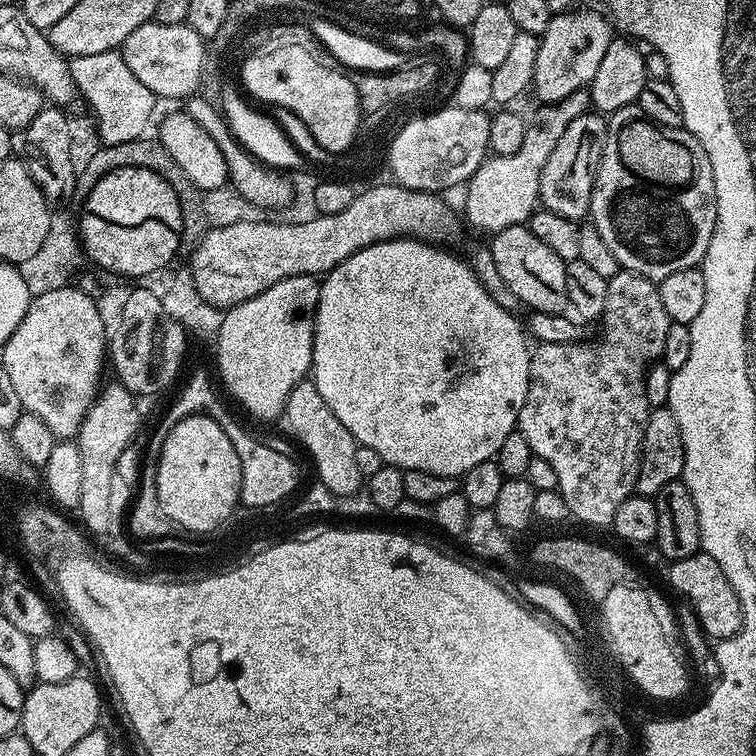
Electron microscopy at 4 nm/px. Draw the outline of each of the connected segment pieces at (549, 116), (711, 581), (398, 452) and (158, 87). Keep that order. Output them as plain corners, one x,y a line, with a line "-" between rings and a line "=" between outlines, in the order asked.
588,88
570,94
570,98
562,98
557,104
543,104
537,107
536,121
526,127
526,138
522,142
522,150
518,154
492,156
485,159
480,168
473,174
466,185
468,197
464,200
463,215
476,228
489,228
495,234
501,228
509,228
515,224
524,224
528,217
536,211
540,198
540,175
542,166
546,166
546,158
550,158
550,150
558,146
558,138
565,132
566,126
574,118
592,108
592,94
=
699,550
693,556
671,561
667,567
669,582
684,595
683,599
692,608
707,637
719,642
738,634
742,626
742,606
738,594
734,594
734,586
730,586
730,578
722,574
722,566
718,566
714,558
=
401,238
399,240
387,240
386,242
378,242
366,246
366,250
358,250
358,254
354,254
350,258
346,258
346,262
342,262
330,273
323,277
320,284
320,297
316,303
316,325
314,326
314,346
312,347
312,371
310,379
315,384
318,394
322,394
322,399
326,401
326,406
330,406
330,410
334,410
334,418
338,418
338,422
342,422
342,426
346,426
346,430
350,430
350,434
356,439
357,444
362,446
370,446
370,450
375,450
380,457
384,459
386,464
393,464
396,468
420,471
428,471
430,474
463,477
474,466
478,466
478,462
486,462
493,459
498,449
502,446
502,442
506,442
506,434
517,431
518,421
520,419
520,411
522,410
522,402
526,402
526,390
528,389
528,375
530,374
530,355
529,337
526,335
525,329
522,327
513,313
507,312
502,306
498,306
494,299
490,298
490,294
482,286
482,282
477,278
475,271
468,264
467,259
455,256
455,251
445,250
443,247
429,244
426,240
413,240
411,238
=
149,22
138,26
138,30
126,38
122,55
134,78
146,85
153,97
183,101
197,95
206,67
206,42
187,22
174,26

